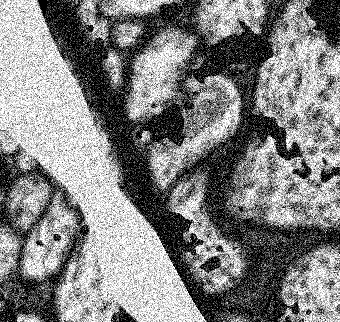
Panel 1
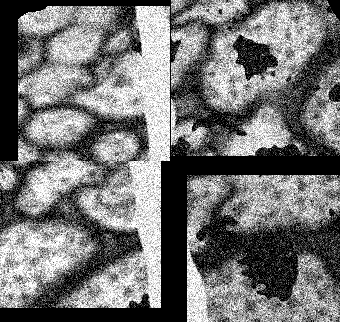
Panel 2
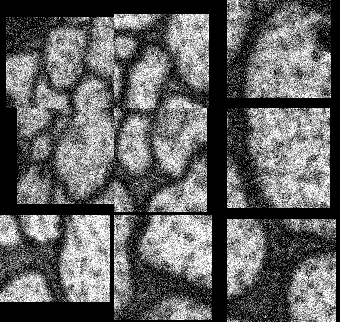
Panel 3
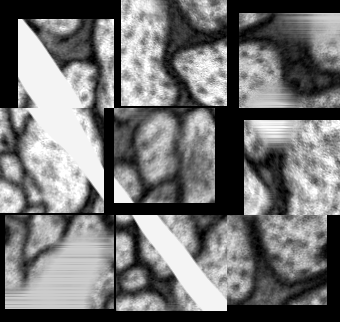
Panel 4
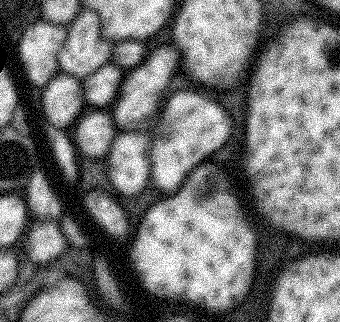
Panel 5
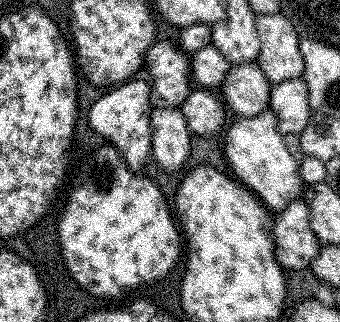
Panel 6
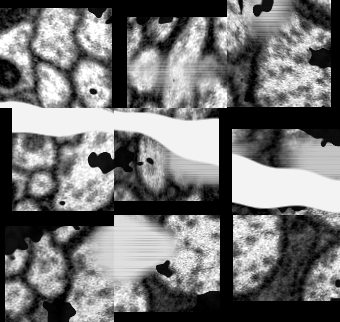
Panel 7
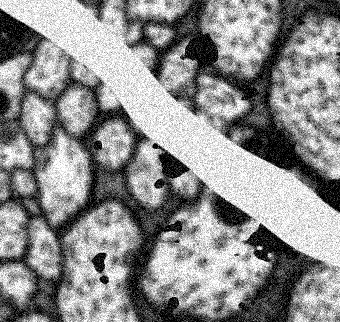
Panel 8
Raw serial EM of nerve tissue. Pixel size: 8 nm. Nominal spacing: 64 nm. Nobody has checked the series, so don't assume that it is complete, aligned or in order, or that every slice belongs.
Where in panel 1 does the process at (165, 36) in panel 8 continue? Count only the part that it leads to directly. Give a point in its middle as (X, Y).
(126, 34)

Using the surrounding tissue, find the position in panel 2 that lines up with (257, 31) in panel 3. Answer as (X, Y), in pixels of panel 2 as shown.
(65, 297)

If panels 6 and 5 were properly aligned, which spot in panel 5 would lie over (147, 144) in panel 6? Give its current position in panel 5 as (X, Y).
(157, 170)

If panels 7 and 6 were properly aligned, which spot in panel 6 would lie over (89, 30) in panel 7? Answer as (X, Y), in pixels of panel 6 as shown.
(245, 36)

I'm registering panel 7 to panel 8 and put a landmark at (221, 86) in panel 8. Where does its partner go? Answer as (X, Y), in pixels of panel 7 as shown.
(223, 96)

